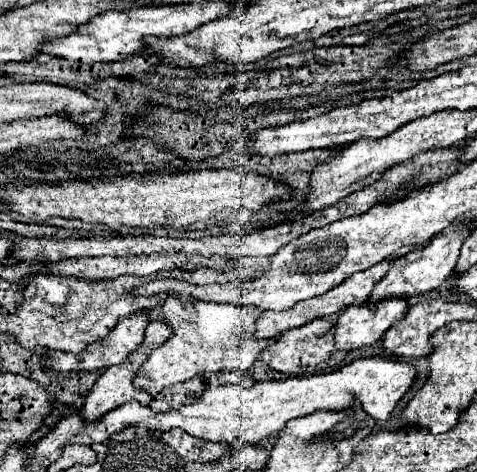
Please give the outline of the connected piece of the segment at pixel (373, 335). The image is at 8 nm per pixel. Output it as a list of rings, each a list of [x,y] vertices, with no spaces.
[[[387,298],[377,308],[367,304],[351,306],[335,324],[335,346],[337,350],[351,352],[375,344],[395,322],[403,320],[407,304],[401,298]]]

